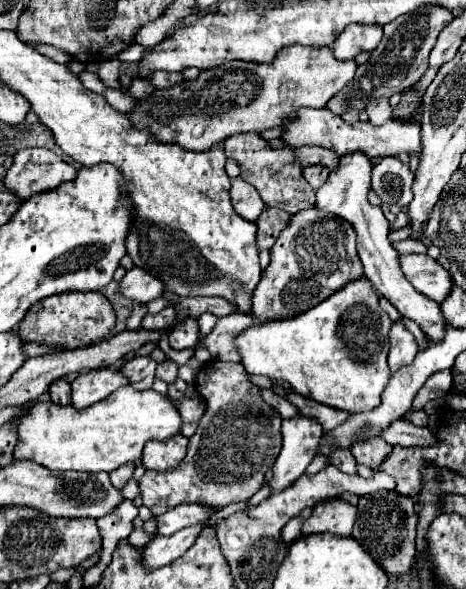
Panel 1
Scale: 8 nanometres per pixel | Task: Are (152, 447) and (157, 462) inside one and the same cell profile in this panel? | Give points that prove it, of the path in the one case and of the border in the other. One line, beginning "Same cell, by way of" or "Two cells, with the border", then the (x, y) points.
Same cell, by way of (156, 455)

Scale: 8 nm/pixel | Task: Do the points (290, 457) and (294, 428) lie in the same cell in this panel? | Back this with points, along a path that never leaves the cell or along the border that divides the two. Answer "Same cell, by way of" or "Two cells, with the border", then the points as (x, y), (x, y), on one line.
Same cell, by way of (293, 443)

